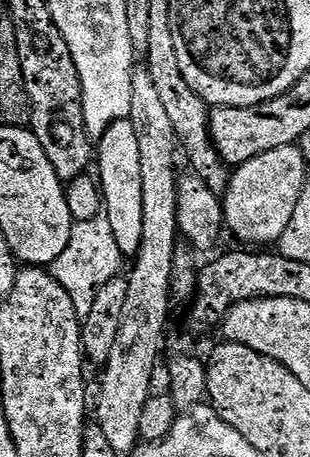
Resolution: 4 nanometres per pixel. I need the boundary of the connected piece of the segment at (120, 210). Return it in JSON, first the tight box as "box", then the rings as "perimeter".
{"box":[98,119,142,255],"perimeter":[[[131,119],[115,121],[98,139],[98,180],[104,190],[104,207],[108,217],[111,240],[121,248],[124,255],[140,252],[142,240],[142,151],[138,131]]]}

